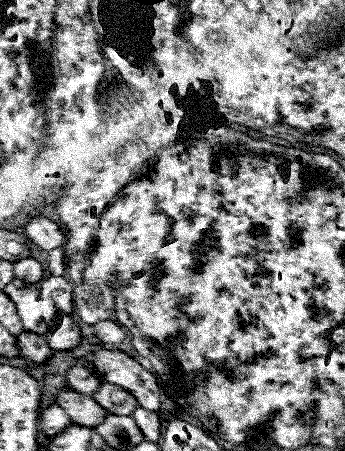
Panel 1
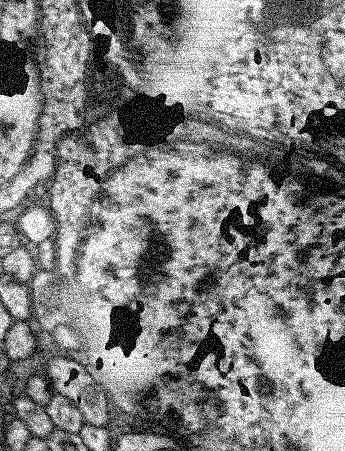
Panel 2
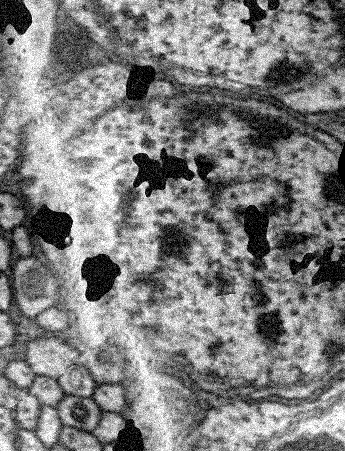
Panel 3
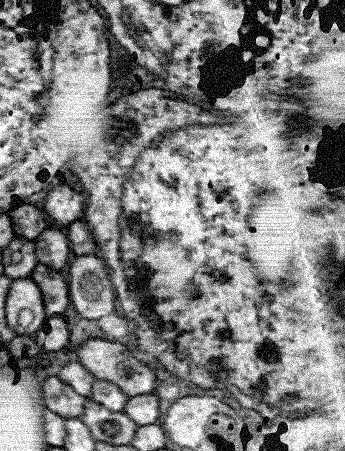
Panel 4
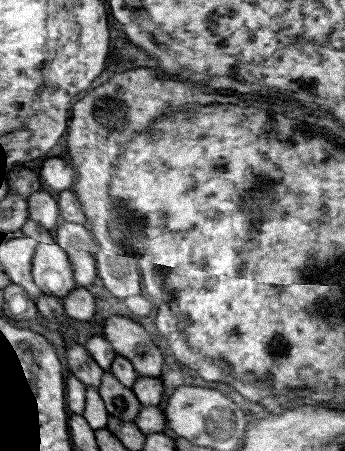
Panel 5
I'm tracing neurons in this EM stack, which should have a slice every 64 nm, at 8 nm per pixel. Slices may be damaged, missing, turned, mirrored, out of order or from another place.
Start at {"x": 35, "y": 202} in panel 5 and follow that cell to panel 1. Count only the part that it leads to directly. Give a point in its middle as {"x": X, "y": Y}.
{"x": 29, "y": 270}

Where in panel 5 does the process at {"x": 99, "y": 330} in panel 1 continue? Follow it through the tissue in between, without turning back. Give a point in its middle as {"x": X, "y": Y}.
{"x": 141, "y": 305}

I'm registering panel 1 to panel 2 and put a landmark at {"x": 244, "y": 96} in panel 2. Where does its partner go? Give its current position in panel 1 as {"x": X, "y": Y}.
{"x": 254, "y": 96}

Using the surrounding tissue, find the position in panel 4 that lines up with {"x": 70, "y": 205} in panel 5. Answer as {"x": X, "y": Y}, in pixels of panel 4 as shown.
{"x": 81, "y": 235}

